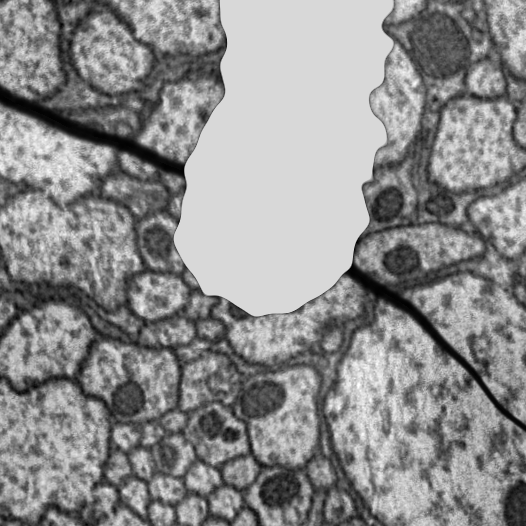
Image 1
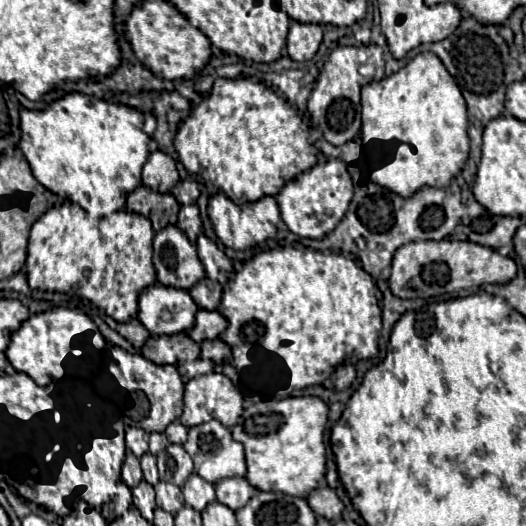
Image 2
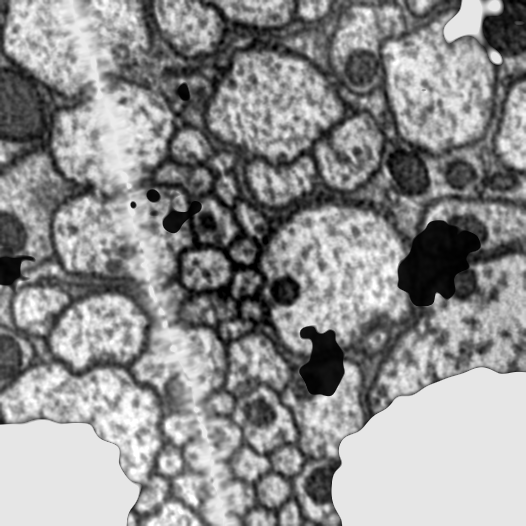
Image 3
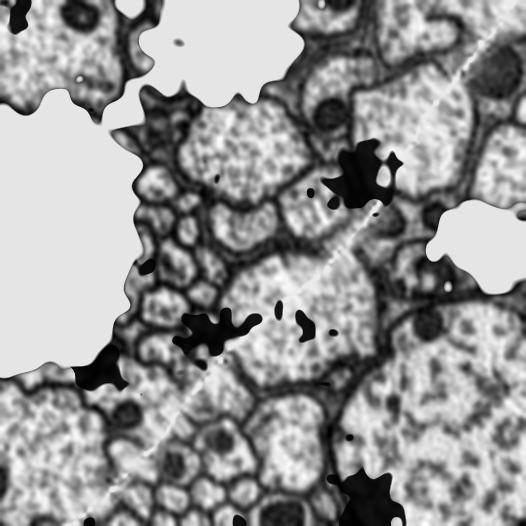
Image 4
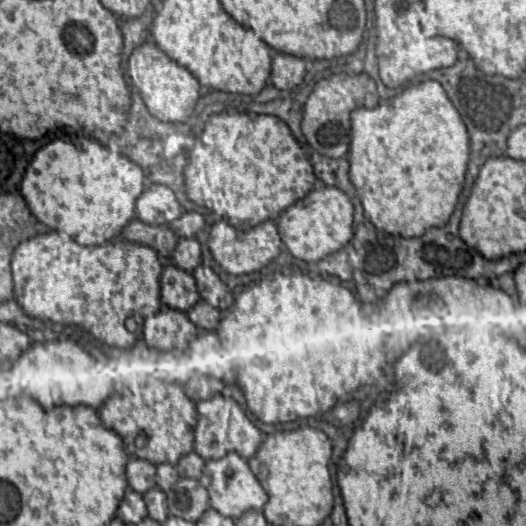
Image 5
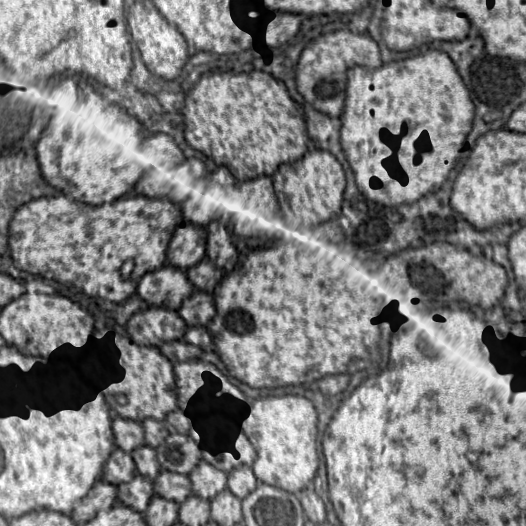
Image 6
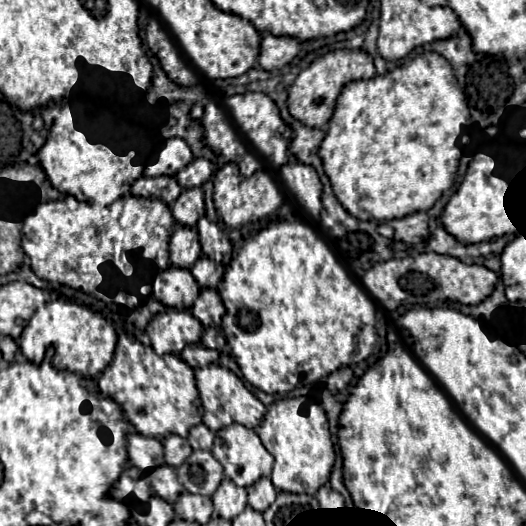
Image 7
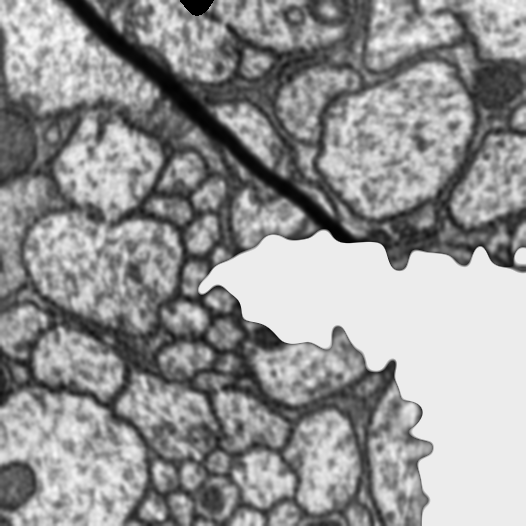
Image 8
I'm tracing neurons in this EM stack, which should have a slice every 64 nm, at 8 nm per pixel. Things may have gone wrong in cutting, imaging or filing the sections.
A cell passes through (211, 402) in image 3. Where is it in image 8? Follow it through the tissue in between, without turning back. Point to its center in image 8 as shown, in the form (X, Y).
(219, 462)

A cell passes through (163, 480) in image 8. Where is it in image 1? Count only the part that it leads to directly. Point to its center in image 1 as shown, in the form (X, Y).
(126, 437)

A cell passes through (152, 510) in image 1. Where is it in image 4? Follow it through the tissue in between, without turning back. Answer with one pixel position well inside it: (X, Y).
(164, 525)

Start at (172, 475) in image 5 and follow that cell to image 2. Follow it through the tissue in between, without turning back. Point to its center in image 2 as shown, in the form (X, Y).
(156, 442)

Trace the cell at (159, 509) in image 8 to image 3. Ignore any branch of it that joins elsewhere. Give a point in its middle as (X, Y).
(170, 462)

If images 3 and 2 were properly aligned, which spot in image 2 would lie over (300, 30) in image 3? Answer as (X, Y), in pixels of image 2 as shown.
(287, 70)

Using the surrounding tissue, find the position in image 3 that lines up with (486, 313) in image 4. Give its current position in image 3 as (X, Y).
(518, 270)

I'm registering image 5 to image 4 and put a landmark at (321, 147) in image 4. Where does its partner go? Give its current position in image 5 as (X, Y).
(323, 166)

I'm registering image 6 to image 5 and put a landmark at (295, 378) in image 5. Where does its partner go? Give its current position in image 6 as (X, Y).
(280, 345)

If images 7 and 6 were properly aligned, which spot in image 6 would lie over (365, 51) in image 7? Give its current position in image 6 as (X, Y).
(369, 38)

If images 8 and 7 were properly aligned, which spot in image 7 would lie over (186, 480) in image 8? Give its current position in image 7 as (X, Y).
(171, 457)

